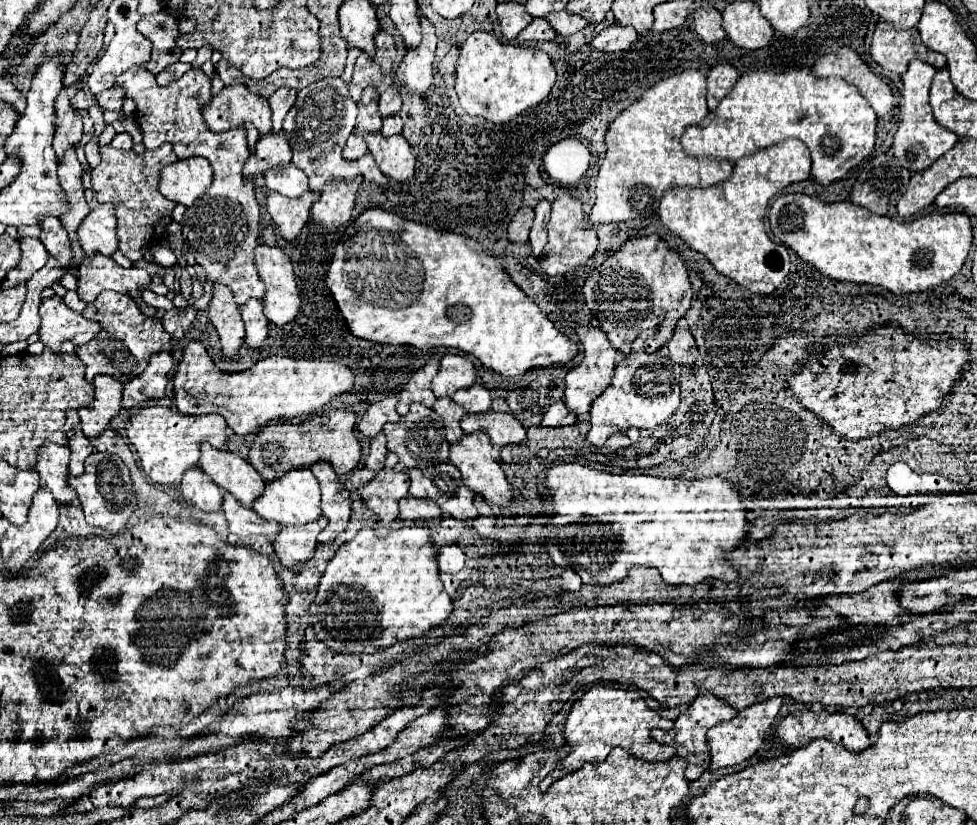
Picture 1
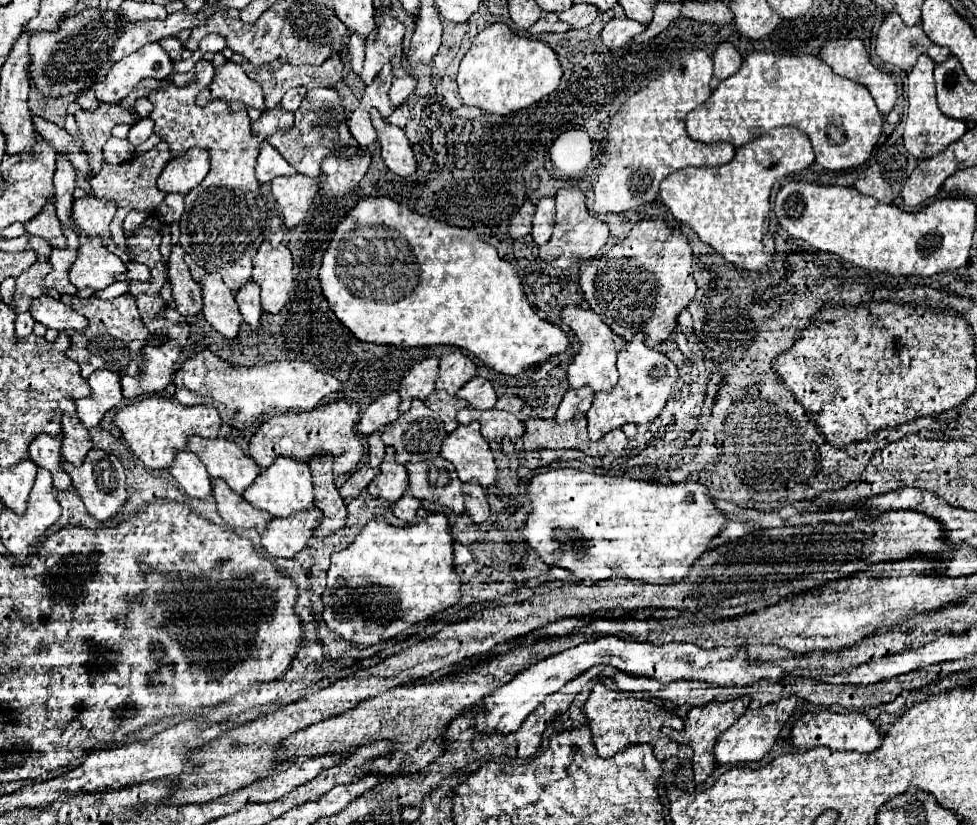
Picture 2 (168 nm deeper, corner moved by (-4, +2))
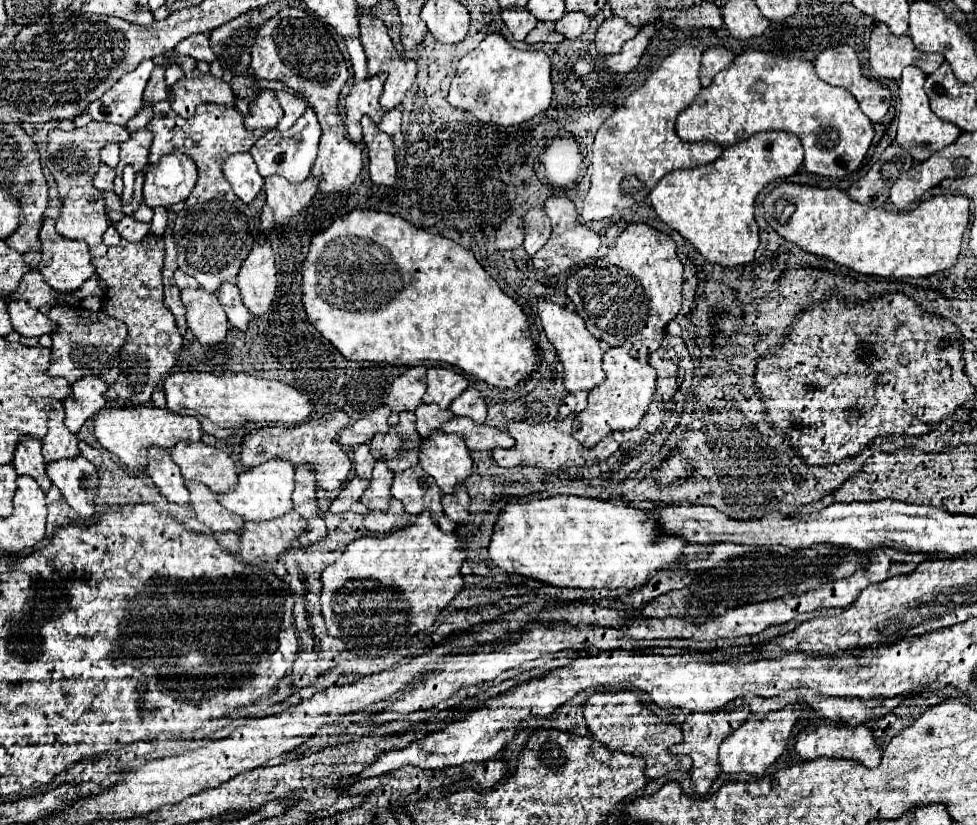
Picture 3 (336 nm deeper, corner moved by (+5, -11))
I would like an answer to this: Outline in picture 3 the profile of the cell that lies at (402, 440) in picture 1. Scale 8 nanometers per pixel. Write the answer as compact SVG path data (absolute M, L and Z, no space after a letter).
M401 412L399 422L389 428L387 434L375 434L369 442L371 454L375 460L385 458L387 466L399 474L407 468L419 464L419 450L423 446L423 438L415 428L415 414Z

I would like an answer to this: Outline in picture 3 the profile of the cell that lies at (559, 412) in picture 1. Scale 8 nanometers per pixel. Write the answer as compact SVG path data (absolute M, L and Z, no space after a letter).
M577 392L577 394L569 394L563 404L559 406L559 416L557 420L565 420L569 414L579 414L581 410L585 410L587 406L587 392Z

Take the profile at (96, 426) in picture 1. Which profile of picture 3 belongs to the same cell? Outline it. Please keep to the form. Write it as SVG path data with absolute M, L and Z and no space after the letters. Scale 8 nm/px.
M81 378L81 382L75 382L73 386L73 398L69 396L63 402L65 408L65 426L75 434L85 424L87 418L99 414L107 400L107 384L101 378Z

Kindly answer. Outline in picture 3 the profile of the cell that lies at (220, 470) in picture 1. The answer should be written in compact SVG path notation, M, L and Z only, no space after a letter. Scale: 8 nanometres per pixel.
M179 442L171 450L171 458L179 464L185 480L195 480L223 494L237 486L237 470L229 454L203 442Z

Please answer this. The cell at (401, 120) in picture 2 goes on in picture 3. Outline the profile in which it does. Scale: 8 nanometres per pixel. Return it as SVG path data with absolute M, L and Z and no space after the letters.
M395 108L395 110L385 112L383 120L379 122L379 130L385 132L385 134L389 134L389 136L393 136L399 128L401 128L401 110Z

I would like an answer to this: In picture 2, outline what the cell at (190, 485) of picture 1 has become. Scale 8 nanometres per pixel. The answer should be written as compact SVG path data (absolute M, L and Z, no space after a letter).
M180 451L174 457L174 463L170 465L170 473L180 483L180 487L188 497L206 499L212 495L210 475L206 473L206 467L202 465L202 461L194 457L194 453Z

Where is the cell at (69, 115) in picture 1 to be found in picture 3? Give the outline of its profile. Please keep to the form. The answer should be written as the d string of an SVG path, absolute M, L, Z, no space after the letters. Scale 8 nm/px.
M45 218L39 238L41 238L41 244L43 244L43 250L41 250L43 258L41 258L41 264L39 264L39 272L43 274L45 282L53 290L67 294L67 292L77 290L85 280L97 276L97 270L95 270L95 266L91 262L89 246L85 246L85 242L73 242L73 240L67 240L67 238L59 236L55 232L55 220Z

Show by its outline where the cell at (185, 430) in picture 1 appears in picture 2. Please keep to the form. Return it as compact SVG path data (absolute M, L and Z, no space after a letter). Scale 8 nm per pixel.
M162 395L146 397L138 403L124 405L114 415L114 425L120 429L122 437L130 445L132 453L148 467L148 469L166 469L174 461L176 451L186 447L188 435L204 435L214 439L220 429L220 415L210 405L194 405L186 407L176 401L170 401Z

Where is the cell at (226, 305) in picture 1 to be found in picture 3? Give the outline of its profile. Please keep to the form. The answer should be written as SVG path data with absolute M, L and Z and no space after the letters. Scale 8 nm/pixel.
M181 290L181 300L187 308L187 326L201 344L223 342L229 330L229 320L219 304L217 294L197 290Z

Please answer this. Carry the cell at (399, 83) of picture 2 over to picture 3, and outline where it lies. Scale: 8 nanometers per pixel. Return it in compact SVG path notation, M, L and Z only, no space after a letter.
M361 16L359 18L359 26L361 26L361 42L363 42L363 48L365 48L365 56L367 56L367 76L375 76L379 72L385 72L387 79L385 80L383 87L383 94L381 94L381 106L383 110L393 110L401 104L401 100L405 98L407 90L411 88L413 84L413 78L417 76L417 68L415 68L415 60L411 58L404 58L401 56L389 34L387 34L387 26L379 20L379 18L373 18L373 16Z

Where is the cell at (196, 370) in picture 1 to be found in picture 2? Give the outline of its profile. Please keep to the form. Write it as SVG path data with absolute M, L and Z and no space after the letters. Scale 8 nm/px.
M202 351L188 359L174 375L176 401L182 405L212 405L218 409L224 423L238 429L250 427L258 417L286 411L312 411L328 393L334 393L342 383L318 371L306 361L274 361L260 367L228 365L210 351Z

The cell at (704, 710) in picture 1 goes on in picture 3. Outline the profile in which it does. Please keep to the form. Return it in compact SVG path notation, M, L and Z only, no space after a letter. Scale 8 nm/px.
M693 712L687 716L687 720L683 722L681 730L683 730L683 742L679 746L675 746L677 754L687 754L693 760L691 766L691 788L693 790L709 790L711 782L717 778L719 774L719 762L717 762L717 748L723 742L723 738L727 738L731 732L735 732L739 726L743 724L743 720L735 720L731 712Z

